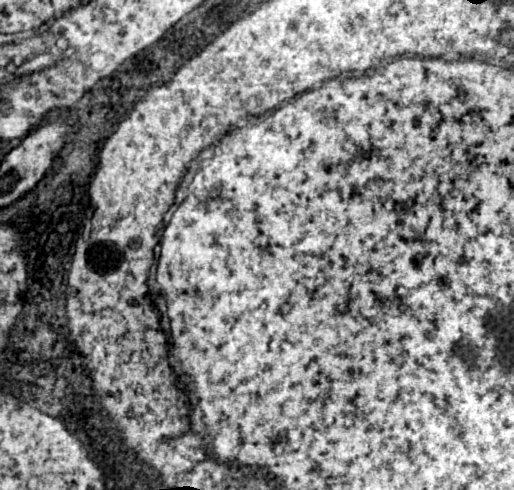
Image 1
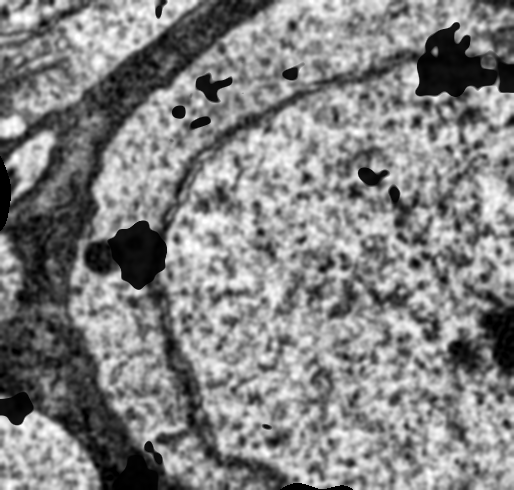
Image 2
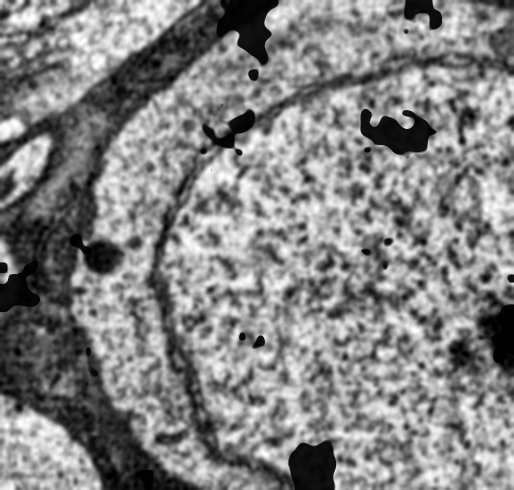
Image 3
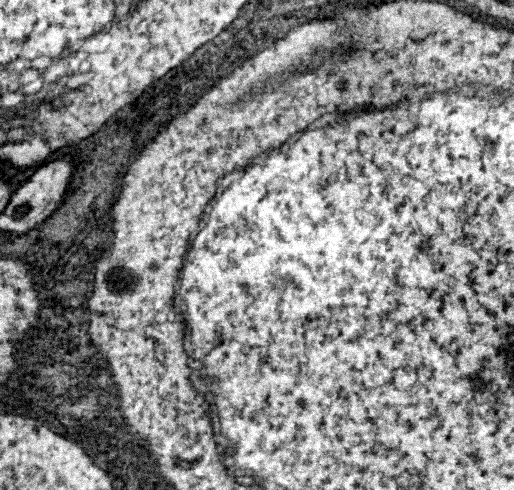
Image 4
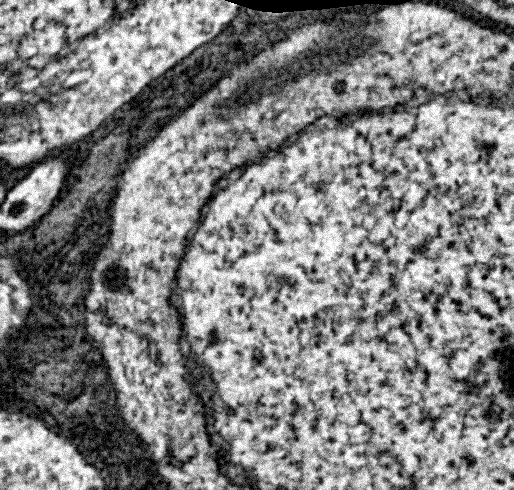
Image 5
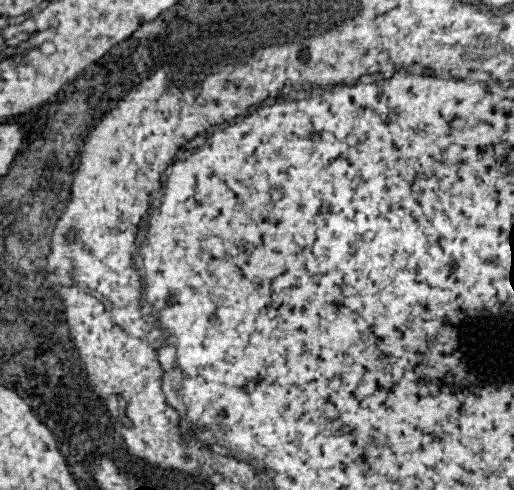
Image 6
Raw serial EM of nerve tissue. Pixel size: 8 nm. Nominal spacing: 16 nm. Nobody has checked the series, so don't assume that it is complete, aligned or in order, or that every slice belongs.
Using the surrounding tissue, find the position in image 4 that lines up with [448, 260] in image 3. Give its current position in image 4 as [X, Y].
[467, 288]

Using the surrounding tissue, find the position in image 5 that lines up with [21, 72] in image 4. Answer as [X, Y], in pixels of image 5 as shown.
[19, 69]

